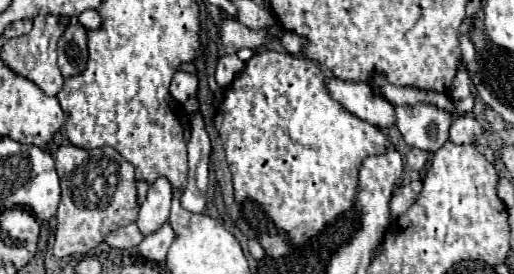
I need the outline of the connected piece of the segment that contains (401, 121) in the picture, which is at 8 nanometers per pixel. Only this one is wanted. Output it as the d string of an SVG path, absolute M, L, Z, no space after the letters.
M433 104L395 106L395 116L399 132L413 148L437 152L449 140L451 114L433 108Z

